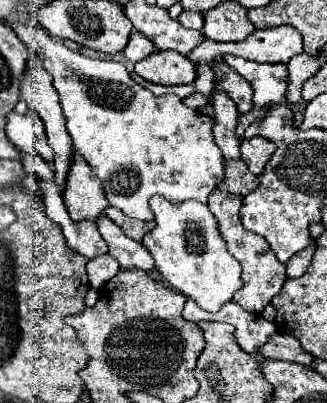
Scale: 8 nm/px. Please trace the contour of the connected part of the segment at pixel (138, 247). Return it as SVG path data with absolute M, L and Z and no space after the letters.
M100 218L98 230L102 234L102 238L108 244L108 254L112 258L118 260L120 268L130 270L130 268L138 268L144 272L154 270L154 258L150 258L150 252L140 244L134 242L132 238L128 238L118 224L114 224L110 218Z

